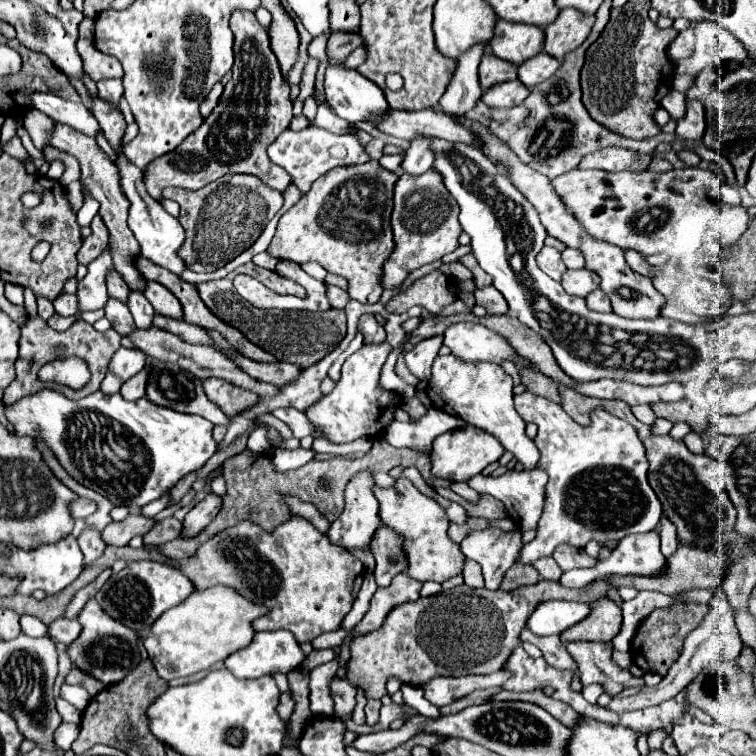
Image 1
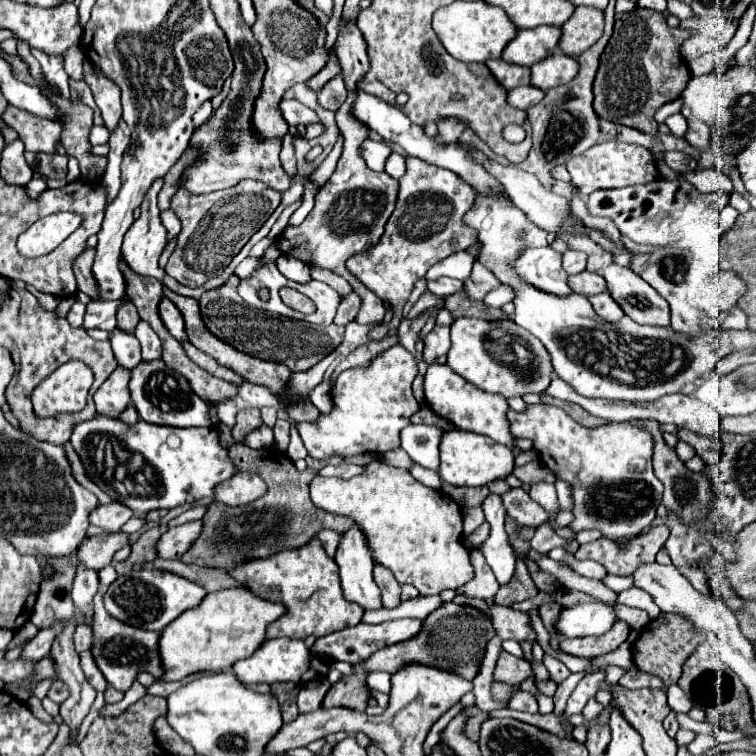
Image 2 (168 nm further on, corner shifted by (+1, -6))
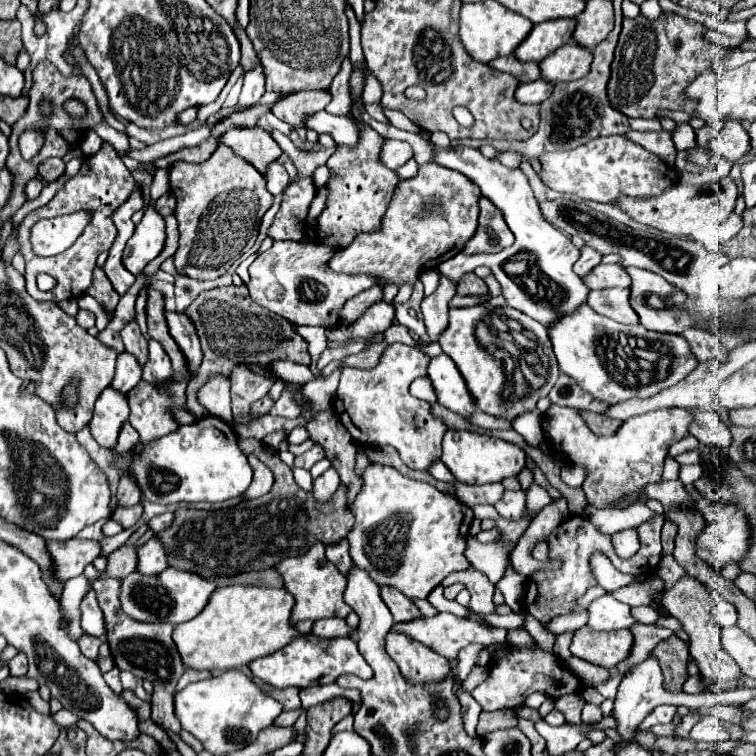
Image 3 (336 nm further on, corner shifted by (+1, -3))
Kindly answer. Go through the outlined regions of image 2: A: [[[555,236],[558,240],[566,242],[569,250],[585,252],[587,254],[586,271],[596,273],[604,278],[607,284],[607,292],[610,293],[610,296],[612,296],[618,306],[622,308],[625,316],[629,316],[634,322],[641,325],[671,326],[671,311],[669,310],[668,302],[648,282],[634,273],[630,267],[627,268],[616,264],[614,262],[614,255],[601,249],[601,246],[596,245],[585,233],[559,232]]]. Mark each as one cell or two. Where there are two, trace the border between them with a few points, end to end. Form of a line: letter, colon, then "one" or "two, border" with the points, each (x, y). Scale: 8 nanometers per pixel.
A: one

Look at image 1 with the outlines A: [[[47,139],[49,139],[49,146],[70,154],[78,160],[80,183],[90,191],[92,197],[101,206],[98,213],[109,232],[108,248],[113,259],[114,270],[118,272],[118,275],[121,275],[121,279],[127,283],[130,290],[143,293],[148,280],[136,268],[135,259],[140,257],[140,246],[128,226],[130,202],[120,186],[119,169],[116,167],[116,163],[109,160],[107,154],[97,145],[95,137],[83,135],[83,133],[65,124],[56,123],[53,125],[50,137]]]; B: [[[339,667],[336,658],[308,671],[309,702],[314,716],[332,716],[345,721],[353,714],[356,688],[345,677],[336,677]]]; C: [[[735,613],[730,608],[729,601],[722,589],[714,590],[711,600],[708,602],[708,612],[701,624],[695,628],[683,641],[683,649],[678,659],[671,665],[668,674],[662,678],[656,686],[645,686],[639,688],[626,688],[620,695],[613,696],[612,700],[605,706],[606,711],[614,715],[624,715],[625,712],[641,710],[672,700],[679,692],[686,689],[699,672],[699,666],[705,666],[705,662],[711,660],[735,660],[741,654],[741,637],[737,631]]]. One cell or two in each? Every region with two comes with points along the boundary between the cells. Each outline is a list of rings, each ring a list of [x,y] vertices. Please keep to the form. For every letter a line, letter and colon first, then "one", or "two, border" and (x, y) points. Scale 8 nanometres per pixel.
A: one
B: two, border (335, 677), (330, 681), (329, 685), (329, 693), (333, 701), (332, 715)
C: one

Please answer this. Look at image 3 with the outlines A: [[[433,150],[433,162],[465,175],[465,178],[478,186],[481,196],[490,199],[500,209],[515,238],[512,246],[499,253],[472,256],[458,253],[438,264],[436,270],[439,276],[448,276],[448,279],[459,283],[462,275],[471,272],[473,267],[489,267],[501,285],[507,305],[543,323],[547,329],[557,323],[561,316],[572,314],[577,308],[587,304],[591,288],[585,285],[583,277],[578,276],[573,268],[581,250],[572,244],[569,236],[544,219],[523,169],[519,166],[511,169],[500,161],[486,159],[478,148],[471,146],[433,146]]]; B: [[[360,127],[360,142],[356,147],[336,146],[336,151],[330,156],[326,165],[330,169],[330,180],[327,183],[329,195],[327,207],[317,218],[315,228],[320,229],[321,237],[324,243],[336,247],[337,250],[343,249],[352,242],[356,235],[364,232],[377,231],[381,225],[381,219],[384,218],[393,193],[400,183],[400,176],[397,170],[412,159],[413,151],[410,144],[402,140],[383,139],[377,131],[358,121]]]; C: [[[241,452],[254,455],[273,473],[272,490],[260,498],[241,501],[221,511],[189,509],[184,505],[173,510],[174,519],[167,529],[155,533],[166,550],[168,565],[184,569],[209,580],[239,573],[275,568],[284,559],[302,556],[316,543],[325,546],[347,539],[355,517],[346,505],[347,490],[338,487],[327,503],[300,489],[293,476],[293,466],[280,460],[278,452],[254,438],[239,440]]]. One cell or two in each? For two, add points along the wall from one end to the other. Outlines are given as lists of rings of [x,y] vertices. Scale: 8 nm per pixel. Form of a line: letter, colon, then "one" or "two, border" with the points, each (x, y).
A: one
B: two, border (384, 140), (380, 148), (379, 158), (386, 166), (396, 170)
C: one

